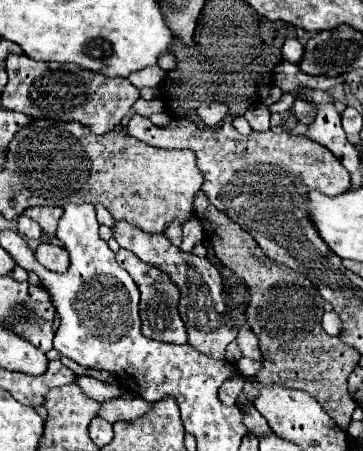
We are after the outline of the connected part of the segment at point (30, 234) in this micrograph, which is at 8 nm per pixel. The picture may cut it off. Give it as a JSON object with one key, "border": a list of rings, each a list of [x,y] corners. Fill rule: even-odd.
{"border":[[[18,216],[18,232],[22,234],[22,236],[26,236],[26,238],[40,238],[42,236],[42,230],[40,230],[40,226],[38,226],[38,222],[34,222],[34,220],[30,220],[28,216]]]}

